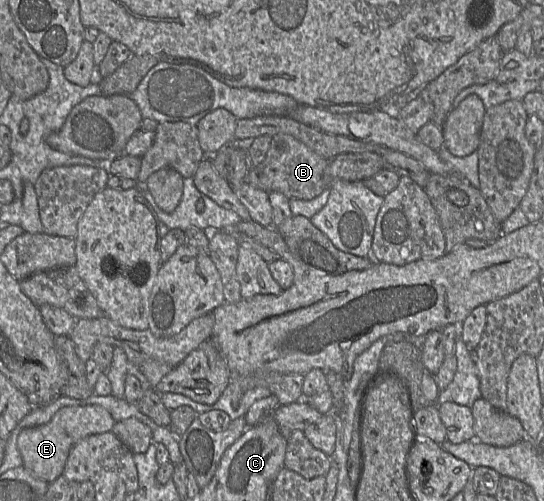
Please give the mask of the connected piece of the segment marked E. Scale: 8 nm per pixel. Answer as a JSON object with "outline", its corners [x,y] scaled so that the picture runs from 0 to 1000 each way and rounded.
{"outline":[[[184,808],[116,812],[88,844],[39,860],[31,890],[42,932],[64,952],[96,964],[116,946],[127,902],[143,880],[171,866],[202,862],[211,844],[202,822]]]}

